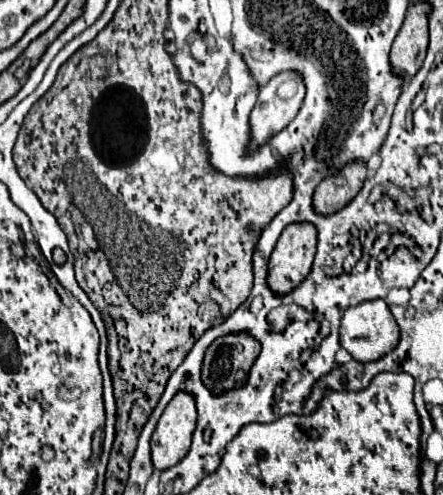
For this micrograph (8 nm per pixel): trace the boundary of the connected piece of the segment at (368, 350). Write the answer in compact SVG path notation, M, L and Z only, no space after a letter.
M384 299L364 301L356 307L348 307L342 317L340 345L360 363L372 363L372 361L378 361L380 357L388 355L398 345L398 339L400 339L398 323L394 321Z

